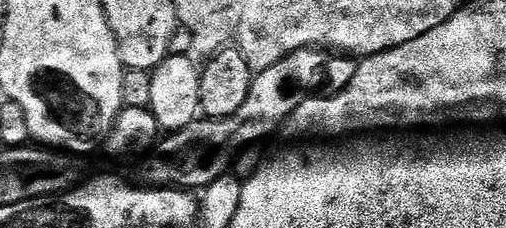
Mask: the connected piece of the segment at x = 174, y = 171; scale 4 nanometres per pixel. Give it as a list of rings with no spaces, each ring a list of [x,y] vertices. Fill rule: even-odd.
[[[319,48],[295,50],[295,54],[279,58],[275,66],[267,66],[267,70],[254,75],[247,102],[243,102],[235,114],[223,118],[198,118],[177,132],[158,139],[152,151],[144,157],[141,176],[145,180],[142,181],[155,188],[186,190],[204,190],[214,184],[234,167],[237,157],[246,148],[271,135],[280,124],[282,127],[295,109],[318,91],[316,88],[325,72],[325,56],[326,53]]]

